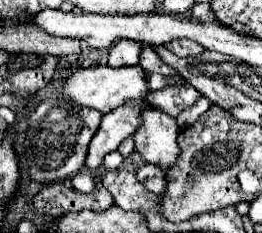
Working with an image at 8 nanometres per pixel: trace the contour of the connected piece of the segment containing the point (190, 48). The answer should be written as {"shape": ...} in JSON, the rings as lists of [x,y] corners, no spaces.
{"shape":[[[175,39],[171,43],[165,45],[171,53],[175,53],[177,57],[191,57],[191,55],[201,55],[205,49],[195,43],[195,41],[189,41],[189,39]]]}

